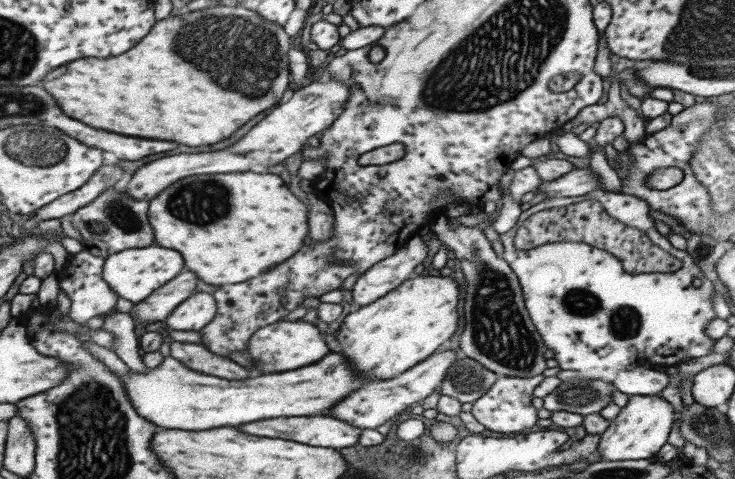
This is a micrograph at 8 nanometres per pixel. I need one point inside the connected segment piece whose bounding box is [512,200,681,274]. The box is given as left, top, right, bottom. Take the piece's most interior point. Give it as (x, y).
(586, 221)

